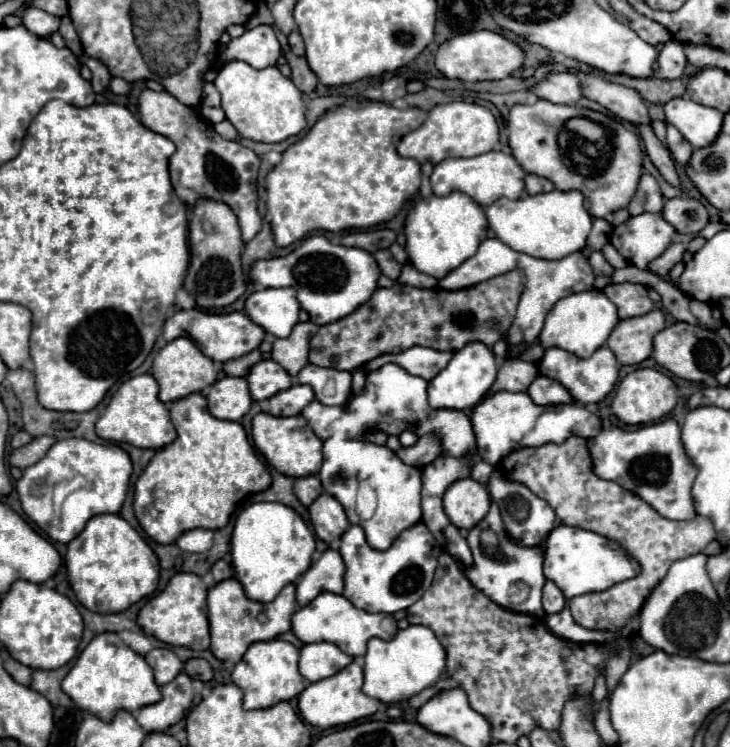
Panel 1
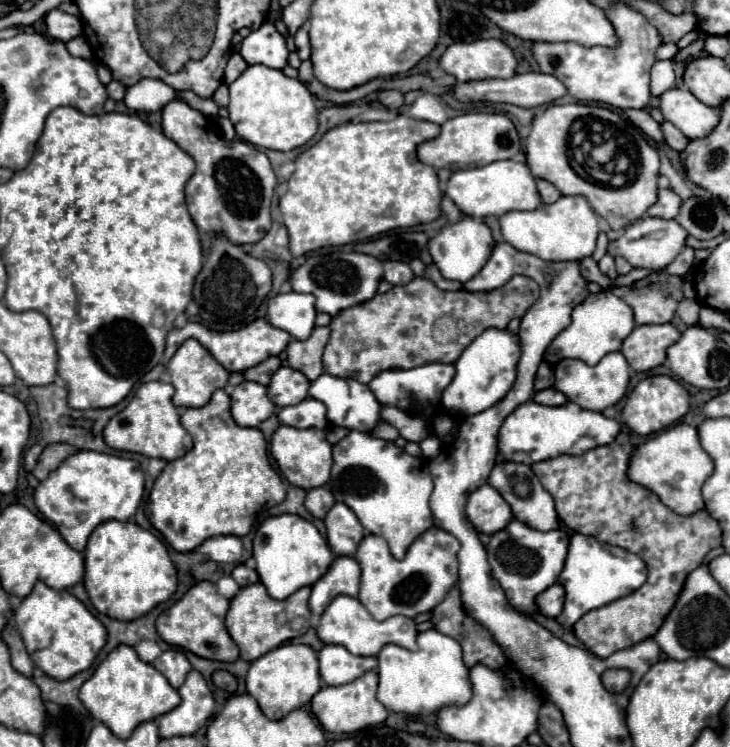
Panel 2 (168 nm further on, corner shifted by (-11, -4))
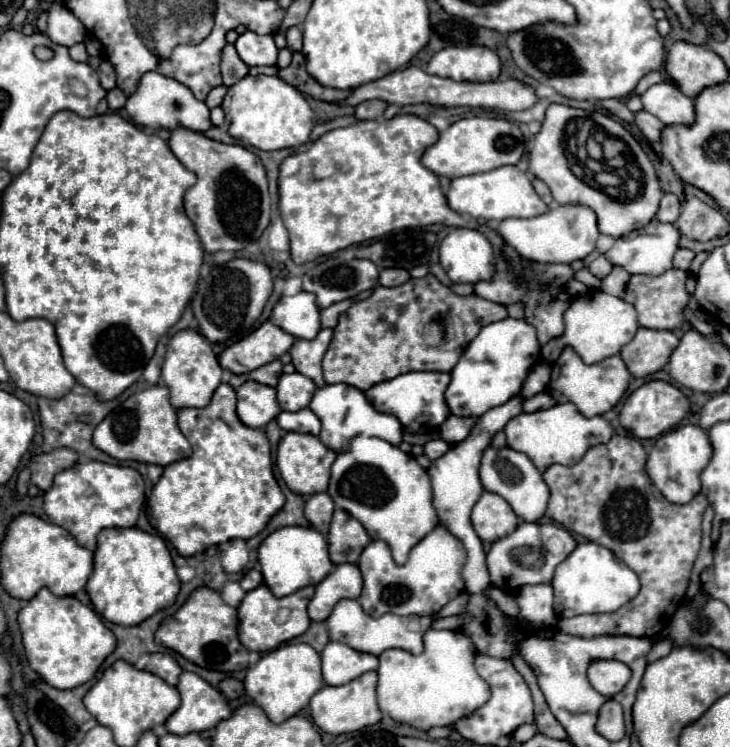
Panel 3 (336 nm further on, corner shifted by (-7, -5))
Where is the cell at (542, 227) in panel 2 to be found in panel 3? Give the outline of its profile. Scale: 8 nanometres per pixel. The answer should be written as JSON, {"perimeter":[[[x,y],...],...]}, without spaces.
{"perimeter":[[[561,205],[533,219],[505,219],[499,223],[497,231],[523,259],[541,263],[571,263],[585,259],[599,239],[597,215],[585,205]]]}

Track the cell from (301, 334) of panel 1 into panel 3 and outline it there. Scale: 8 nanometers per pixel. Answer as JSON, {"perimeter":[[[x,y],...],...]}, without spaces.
{"perimeter":[[[321,329],[319,335],[311,341],[307,339],[297,339],[291,347],[291,357],[293,357],[293,365],[299,373],[303,373],[305,377],[313,379],[313,383],[317,387],[323,387],[325,385],[325,379],[323,379],[323,371],[321,371],[321,359],[329,347],[333,339],[333,329]]]}

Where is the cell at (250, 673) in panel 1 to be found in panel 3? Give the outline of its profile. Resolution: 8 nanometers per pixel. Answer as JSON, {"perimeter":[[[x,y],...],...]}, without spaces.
{"perimeter":[[[289,643],[265,653],[253,667],[247,669],[245,677],[247,695],[267,713],[273,723],[283,723],[285,719],[297,715],[307,707],[311,695],[315,695],[315,691],[319,691],[321,687],[321,657],[307,643]]]}

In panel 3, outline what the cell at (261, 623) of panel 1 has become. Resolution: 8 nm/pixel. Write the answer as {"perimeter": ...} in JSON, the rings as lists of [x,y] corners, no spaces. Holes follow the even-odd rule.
{"perimeter":[[[259,585],[255,591],[249,591],[237,609],[239,611],[239,641],[249,651],[263,653],[263,651],[277,649],[281,643],[287,643],[287,641],[303,635],[311,625],[311,619],[307,615],[307,603],[311,601],[313,593],[315,593],[313,587],[305,587],[293,595],[275,597],[267,585]],[[286,607],[291,609],[289,621],[287,621]]]}

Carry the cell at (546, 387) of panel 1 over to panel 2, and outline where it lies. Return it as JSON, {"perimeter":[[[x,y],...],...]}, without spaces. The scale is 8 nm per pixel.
{"perimeter":[[[547,388],[547,390],[535,392],[533,400],[539,402],[539,404],[545,404],[545,406],[563,406],[567,402],[565,394],[559,392],[559,390],[555,390],[555,388]]]}

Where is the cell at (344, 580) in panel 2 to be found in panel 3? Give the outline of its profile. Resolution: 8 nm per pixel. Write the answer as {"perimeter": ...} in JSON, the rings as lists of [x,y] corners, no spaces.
{"perimeter":[[[343,563],[337,565],[317,587],[315,595],[309,603],[309,617],[311,621],[325,621],[335,603],[341,599],[357,599],[361,595],[363,577],[357,565]]]}

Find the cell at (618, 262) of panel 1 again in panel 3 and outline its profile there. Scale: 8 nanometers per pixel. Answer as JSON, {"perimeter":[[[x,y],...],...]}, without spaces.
{"perimeter":[[[613,267],[613,271],[601,281],[601,291],[615,295],[615,297],[623,297],[625,295],[625,285],[629,281],[629,273],[623,271],[621,267]]]}

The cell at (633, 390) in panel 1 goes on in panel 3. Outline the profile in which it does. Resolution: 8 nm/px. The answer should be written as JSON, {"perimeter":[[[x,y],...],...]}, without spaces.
{"perimeter":[[[649,381],[627,397],[619,413],[619,421],[637,439],[653,439],[673,429],[687,415],[687,411],[689,411],[689,399],[675,385],[667,381]]]}

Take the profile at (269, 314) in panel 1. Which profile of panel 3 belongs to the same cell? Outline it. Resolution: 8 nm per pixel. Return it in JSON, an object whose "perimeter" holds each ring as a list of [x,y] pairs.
{"perimeter":[[[301,291],[293,297],[281,297],[273,307],[273,321],[297,339],[315,339],[321,329],[315,295]]]}

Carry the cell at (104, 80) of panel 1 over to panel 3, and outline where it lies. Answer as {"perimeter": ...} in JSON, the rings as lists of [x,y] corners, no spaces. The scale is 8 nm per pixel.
{"perimeter":[[[117,87],[115,89],[111,89],[111,91],[107,91],[107,101],[109,101],[109,109],[121,109],[123,105],[125,105],[125,101],[127,101],[127,97],[123,95],[123,91],[119,91]]]}

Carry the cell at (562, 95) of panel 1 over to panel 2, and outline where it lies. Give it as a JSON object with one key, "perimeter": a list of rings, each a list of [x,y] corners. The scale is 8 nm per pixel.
{"perimeter":[[[527,72],[527,74],[515,74],[509,80],[479,80],[479,82],[467,82],[467,84],[459,84],[453,90],[455,98],[461,102],[479,102],[479,100],[491,100],[491,102],[507,102],[507,104],[515,104],[515,106],[523,106],[523,108],[533,108],[533,106],[543,106],[543,104],[551,104],[557,98],[567,94],[565,84],[551,76],[551,74],[543,74],[543,72]]]}

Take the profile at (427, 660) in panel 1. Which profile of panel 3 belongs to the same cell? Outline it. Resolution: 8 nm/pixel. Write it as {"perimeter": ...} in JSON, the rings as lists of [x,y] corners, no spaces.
{"perimeter":[[[429,629],[423,637],[425,651],[421,655],[411,655],[403,649],[387,649],[379,655],[379,683],[377,683],[377,703],[381,713],[389,715],[397,723],[405,723],[409,727],[429,731],[433,727],[453,727],[459,719],[473,715],[481,705],[485,705],[491,697],[491,689],[485,679],[479,677],[473,661],[475,661],[475,643],[463,631],[447,631],[447,629]]]}

